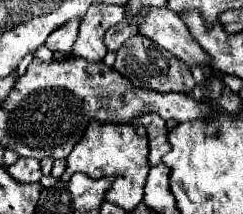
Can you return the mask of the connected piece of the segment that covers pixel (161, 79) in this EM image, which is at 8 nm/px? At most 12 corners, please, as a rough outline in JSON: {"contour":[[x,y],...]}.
{"contour":[[143,35],[113,69],[135,87],[189,93],[189,65]]}

